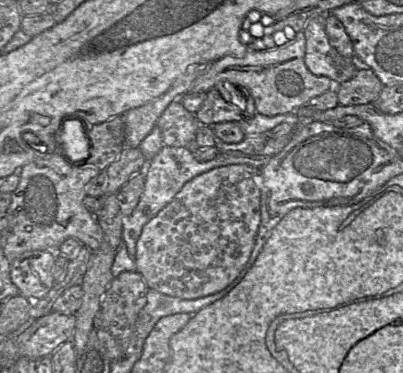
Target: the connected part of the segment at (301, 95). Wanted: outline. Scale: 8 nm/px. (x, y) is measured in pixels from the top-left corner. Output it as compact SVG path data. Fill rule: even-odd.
M300 31L282 46L275 45L274 48L263 51L247 50L242 57L223 56L211 63L208 68L194 80L189 92L207 92L218 83L229 81L236 86L234 90L236 90L237 93L246 90L250 94L254 101L256 113L258 114L275 116L294 113L297 109L307 104L312 98L331 90L333 82L335 82L326 76L318 76L309 71L304 61L305 52L306 38L303 31Z

